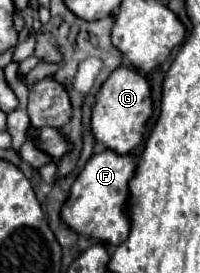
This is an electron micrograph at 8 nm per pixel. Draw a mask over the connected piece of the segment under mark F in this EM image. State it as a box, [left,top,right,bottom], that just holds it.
[60,151,136,249]

